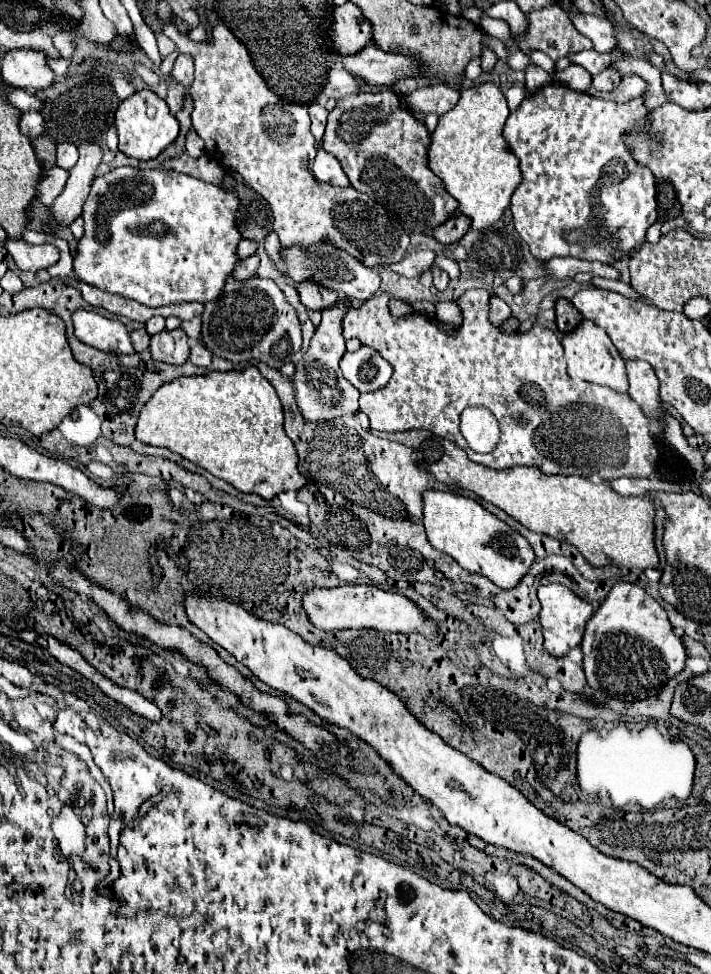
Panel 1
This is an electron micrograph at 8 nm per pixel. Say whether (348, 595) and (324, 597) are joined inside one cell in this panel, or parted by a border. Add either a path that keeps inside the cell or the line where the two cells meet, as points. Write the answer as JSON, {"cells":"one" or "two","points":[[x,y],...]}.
{"cells":"one","points":[[338,603]]}

